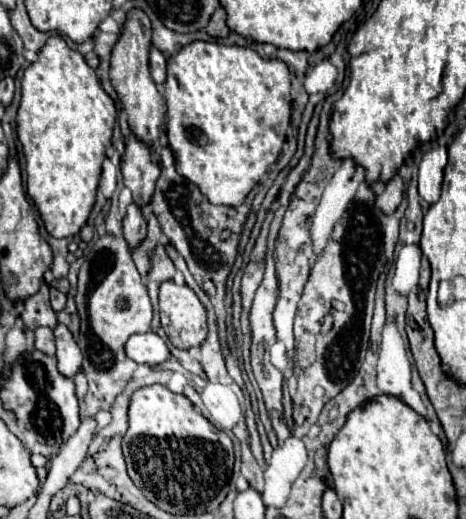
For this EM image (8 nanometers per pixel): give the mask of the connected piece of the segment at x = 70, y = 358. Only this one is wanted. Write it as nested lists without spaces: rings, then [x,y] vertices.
[[[57,324],[55,328],[55,338],[57,338],[57,368],[65,378],[75,378],[75,374],[81,370],[81,350],[75,344],[71,332],[67,330],[67,326]]]

